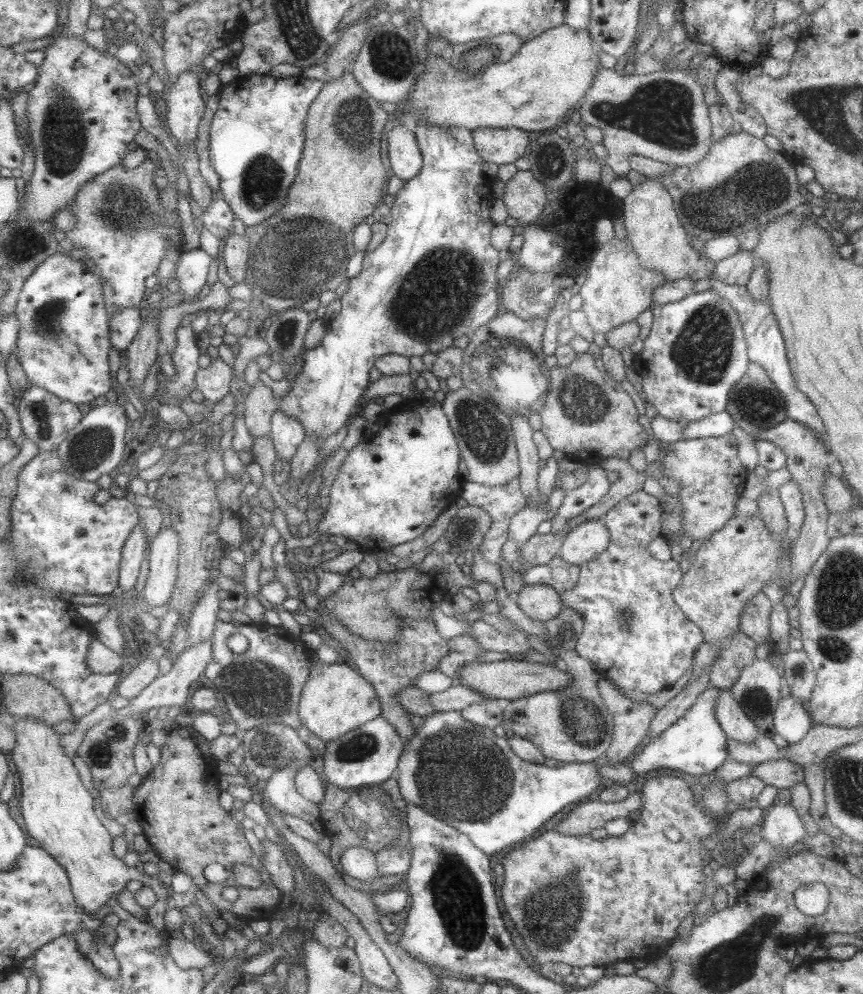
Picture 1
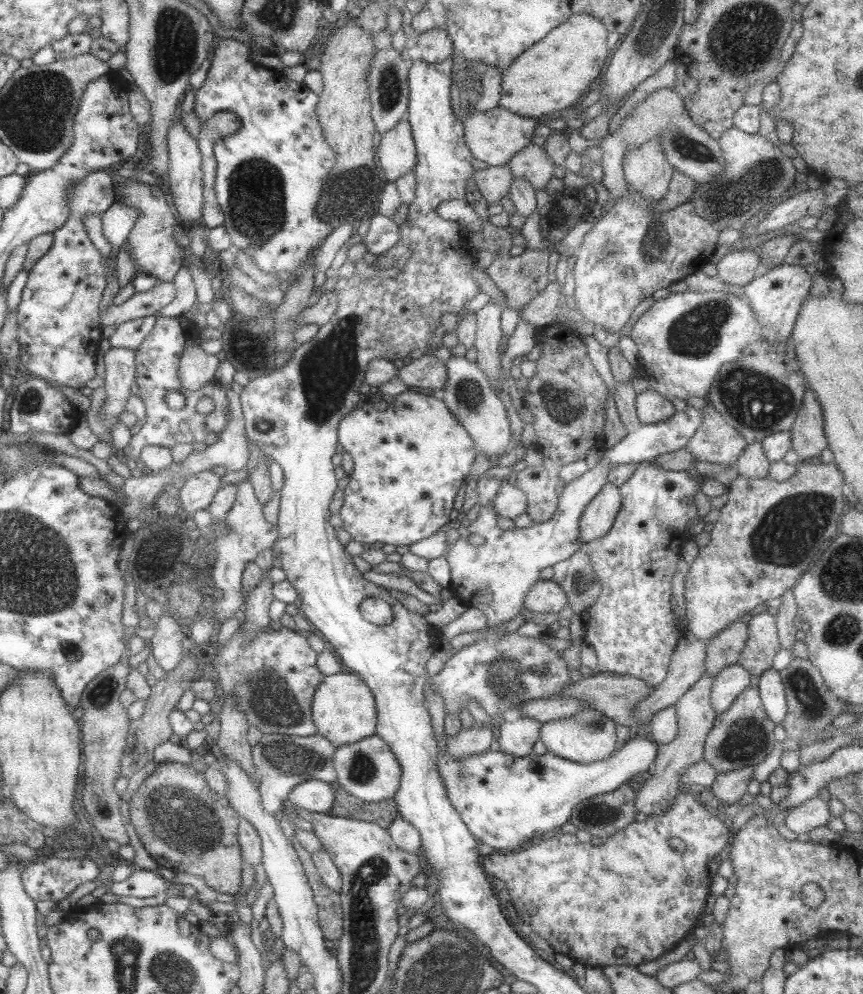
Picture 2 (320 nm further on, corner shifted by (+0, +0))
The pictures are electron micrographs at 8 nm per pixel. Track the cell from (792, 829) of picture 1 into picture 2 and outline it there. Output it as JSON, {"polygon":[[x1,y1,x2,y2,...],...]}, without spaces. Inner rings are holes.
{"polygon":[[819,797,811,798,800,806,788,809,784,826,797,834,811,832,811,830,827,825,829,819,827,802]]}

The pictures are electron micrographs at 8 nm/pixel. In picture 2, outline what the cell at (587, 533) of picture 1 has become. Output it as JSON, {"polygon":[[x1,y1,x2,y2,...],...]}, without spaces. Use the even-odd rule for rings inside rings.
{"polygon":[[607,481,585,506,579,517,580,541,598,540,611,528,621,504,618,486]]}

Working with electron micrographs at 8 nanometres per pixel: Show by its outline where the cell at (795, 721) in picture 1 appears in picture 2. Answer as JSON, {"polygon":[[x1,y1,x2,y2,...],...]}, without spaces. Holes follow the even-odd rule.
{"polygon":[[769,667,759,674,756,686,765,714,775,723,786,716,786,696,780,672]]}

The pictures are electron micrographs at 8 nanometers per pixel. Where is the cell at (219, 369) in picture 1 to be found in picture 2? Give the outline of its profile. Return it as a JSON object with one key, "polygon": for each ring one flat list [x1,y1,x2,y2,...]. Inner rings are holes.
{"polygon":[[199,342,193,344,193,348,189,348,183,354,180,366,180,378,184,389,188,392,199,392,206,383,217,385,215,374,222,361,222,355,207,354]]}

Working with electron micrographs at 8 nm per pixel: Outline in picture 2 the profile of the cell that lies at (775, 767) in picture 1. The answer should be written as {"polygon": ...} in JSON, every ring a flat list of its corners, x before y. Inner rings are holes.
{"polygon":[[752,766,716,774,711,783,711,792,725,807,737,804,737,801,747,793,747,786,752,776]]}

